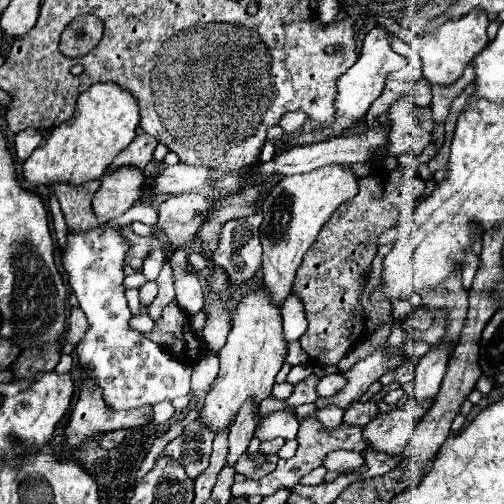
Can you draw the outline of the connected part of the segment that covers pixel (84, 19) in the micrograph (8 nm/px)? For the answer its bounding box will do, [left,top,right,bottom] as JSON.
[59,14,102,58]

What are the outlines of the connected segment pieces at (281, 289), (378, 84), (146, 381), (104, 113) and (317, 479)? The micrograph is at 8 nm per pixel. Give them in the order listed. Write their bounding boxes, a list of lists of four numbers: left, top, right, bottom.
[[260,164,358,308],[282,24,406,150],[62,226,192,410],[22,82,140,186],[300,466,326,485]]

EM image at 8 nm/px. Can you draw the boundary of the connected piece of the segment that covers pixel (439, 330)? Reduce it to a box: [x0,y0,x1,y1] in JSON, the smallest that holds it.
[401,310,446,345]

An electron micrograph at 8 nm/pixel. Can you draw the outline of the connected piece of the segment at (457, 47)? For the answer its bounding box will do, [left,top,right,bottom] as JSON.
[418,12,490,84]

